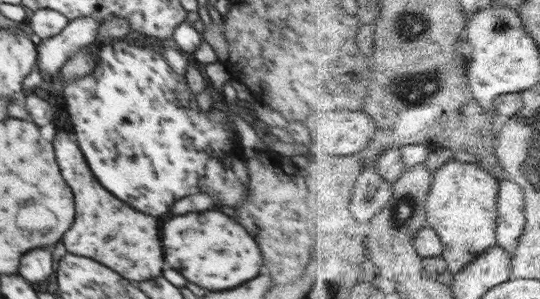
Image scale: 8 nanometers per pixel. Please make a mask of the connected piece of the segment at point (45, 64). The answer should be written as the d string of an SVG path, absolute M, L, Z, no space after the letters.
M90 16L69 21L60 34L43 39L37 47L36 70L43 75L57 74L73 55L77 55L77 50L95 45L99 28L101 20Z

